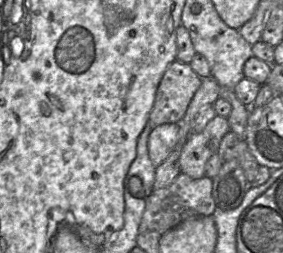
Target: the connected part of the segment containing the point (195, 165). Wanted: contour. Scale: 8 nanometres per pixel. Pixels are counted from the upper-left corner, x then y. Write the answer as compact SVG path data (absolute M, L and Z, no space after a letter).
M217 114L201 132L193 132L181 150L181 173L193 179L204 177L207 160L218 152L223 136L229 131L231 130L227 118Z

